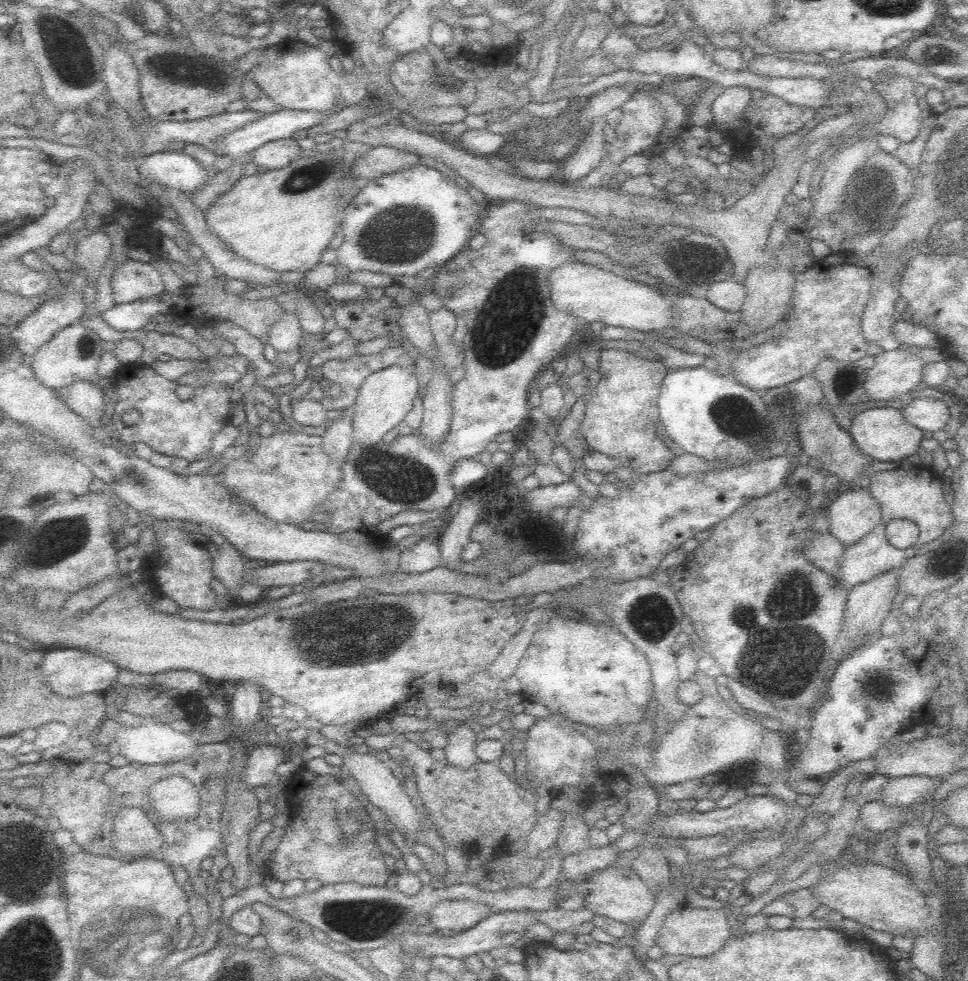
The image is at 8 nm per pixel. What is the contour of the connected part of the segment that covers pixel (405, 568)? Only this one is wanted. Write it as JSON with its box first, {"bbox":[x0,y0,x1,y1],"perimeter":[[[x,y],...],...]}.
{"bbox":[398,535,441,572],"perimeter":[[[437,535],[420,538],[418,544],[399,556],[398,569],[402,572],[424,572],[440,565],[441,552]]]}

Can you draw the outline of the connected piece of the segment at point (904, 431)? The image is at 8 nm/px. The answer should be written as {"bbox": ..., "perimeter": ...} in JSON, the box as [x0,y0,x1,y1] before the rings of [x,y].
{"bbox":[848,408,922,462],"perimeter":[[[870,408],[860,413],[856,412],[848,428],[854,444],[860,452],[878,462],[900,462],[907,456],[916,454],[922,442],[922,431],[911,425],[904,418],[902,408]]]}

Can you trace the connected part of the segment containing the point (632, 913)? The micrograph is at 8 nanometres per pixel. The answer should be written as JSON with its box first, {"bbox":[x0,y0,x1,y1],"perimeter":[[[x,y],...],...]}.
{"bbox":[574,862,656,922],"perimeter":[[[618,862],[618,868],[609,868],[578,876],[574,880],[576,890],[584,899],[585,906],[598,916],[605,916],[618,922],[644,922],[655,903],[656,894],[652,894],[648,885],[638,877],[638,874],[627,864]]]}

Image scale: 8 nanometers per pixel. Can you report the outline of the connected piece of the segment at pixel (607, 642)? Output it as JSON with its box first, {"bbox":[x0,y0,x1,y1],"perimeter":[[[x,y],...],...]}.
{"bbox":[516,612,653,731],"perimeter":[[[561,612],[534,632],[532,644],[518,664],[516,676],[520,680],[524,698],[544,704],[554,715],[566,716],[574,723],[588,724],[590,728],[594,726],[596,730],[593,731],[639,722],[646,714],[646,706],[653,693],[646,656],[632,646],[622,632],[606,624],[572,620],[569,613]]]}

